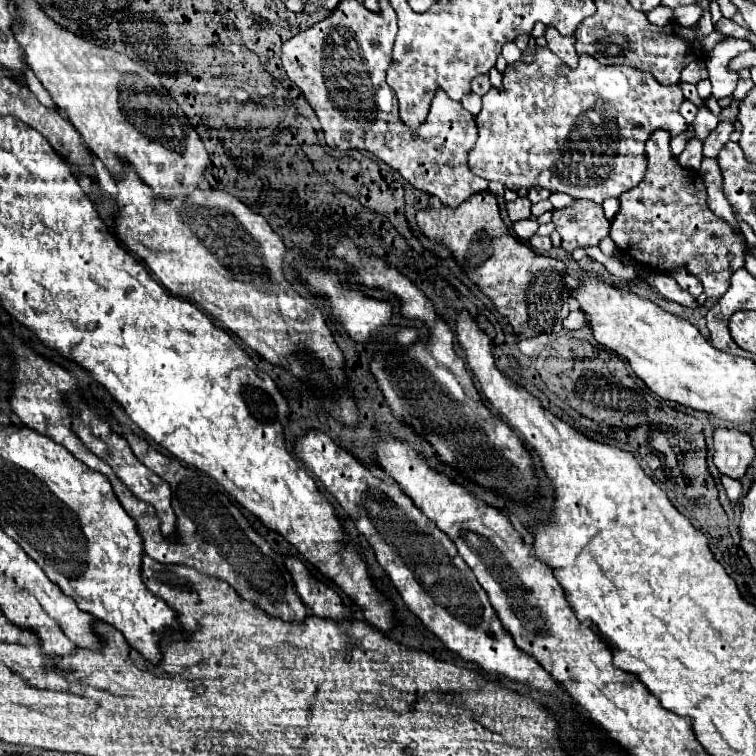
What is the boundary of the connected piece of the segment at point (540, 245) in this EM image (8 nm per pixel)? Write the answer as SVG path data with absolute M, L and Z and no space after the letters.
M533 234L529 240L529 246L535 250L535 252L539 252L539 254L547 254L553 246L551 246L551 238L549 236L539 236L539 234Z

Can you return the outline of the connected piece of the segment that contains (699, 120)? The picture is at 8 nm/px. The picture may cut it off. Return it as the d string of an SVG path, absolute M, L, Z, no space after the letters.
M701 106L699 112L697 112L697 118L693 120L693 126L695 126L695 136L699 140L705 140L709 136L709 132L719 124L719 120L705 108Z

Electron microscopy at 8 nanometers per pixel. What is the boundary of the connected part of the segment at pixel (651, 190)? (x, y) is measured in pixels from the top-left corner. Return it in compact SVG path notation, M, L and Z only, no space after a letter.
M657 132L655 136L649 138L645 150L647 150L647 160L649 160L645 178L641 180L639 186L635 186L633 190L625 192L619 198L621 210L617 212L617 216L611 224L613 242L627 258L631 258L635 264L645 266L653 274L665 274L677 266L685 266L691 274L697 274L697 278L701 278L705 294L709 298L721 298L721 294L725 294L725 290L729 290L731 274L735 270L743 268L743 264L745 264L743 262L745 238L737 236L729 228L729 224L725 224L721 218L717 218L707 208L707 204L705 204L707 192L705 192L701 174L695 170L687 170L687 168L679 166L677 160L673 160L671 148L669 148L669 134Z

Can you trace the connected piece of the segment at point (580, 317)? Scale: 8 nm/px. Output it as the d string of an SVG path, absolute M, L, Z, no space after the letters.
M581 310L571 312L565 320L563 320L563 327L567 330L575 331L583 327L586 321L585 314Z

